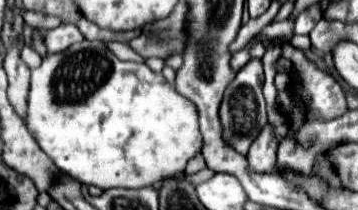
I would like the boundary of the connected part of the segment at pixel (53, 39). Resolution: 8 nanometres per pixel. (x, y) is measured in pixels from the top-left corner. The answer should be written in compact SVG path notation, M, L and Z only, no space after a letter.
M61 24L61 26L45 32L45 46L47 46L49 54L63 52L71 44L81 42L81 40L83 40L83 34L79 32L79 28L75 24Z

